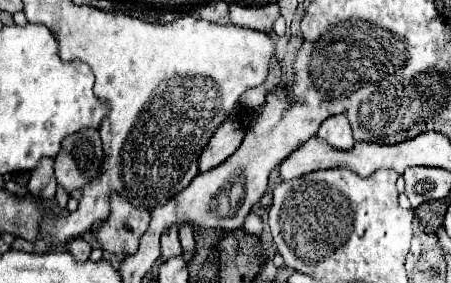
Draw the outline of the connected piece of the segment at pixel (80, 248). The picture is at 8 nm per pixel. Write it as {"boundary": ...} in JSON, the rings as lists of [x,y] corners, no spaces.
{"boundary":[[[71,239],[69,243],[67,243],[67,249],[69,249],[69,253],[77,259],[77,261],[87,261],[89,259],[89,253],[91,253],[91,245],[87,243],[87,241],[83,241],[83,239]]]}

